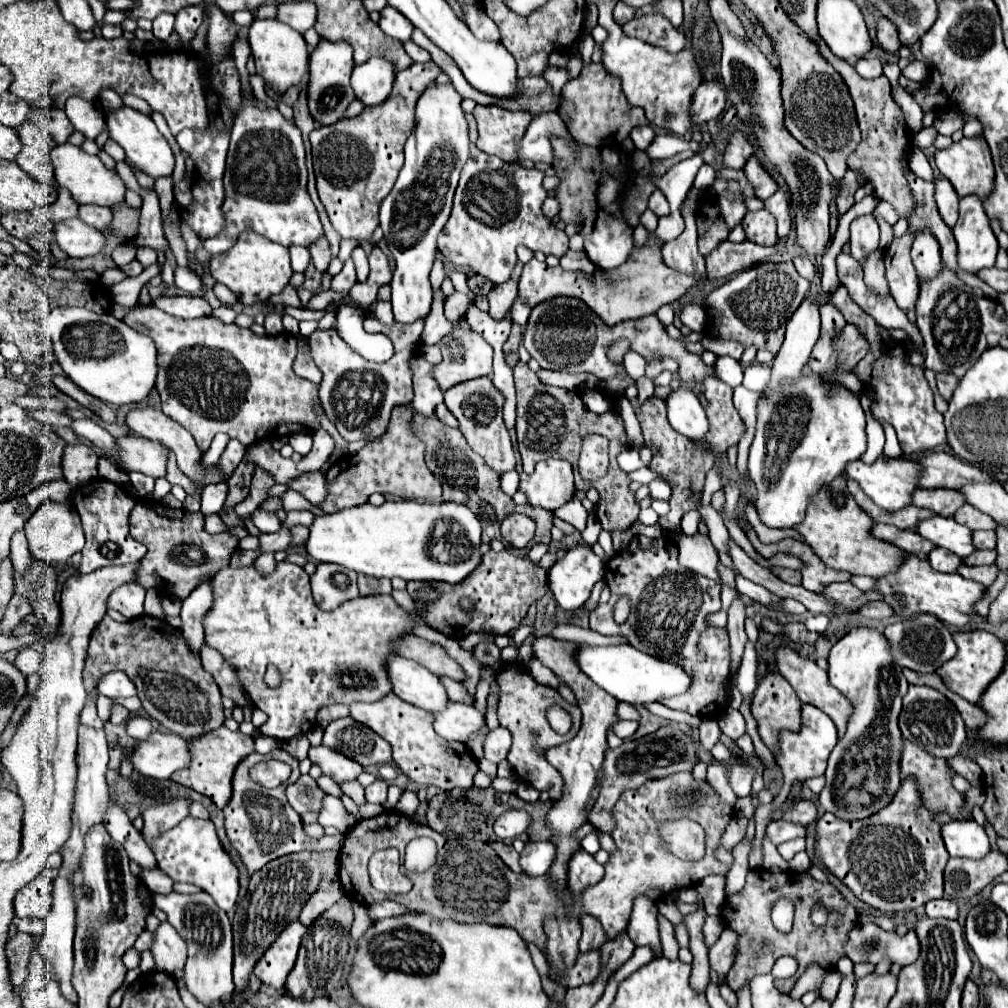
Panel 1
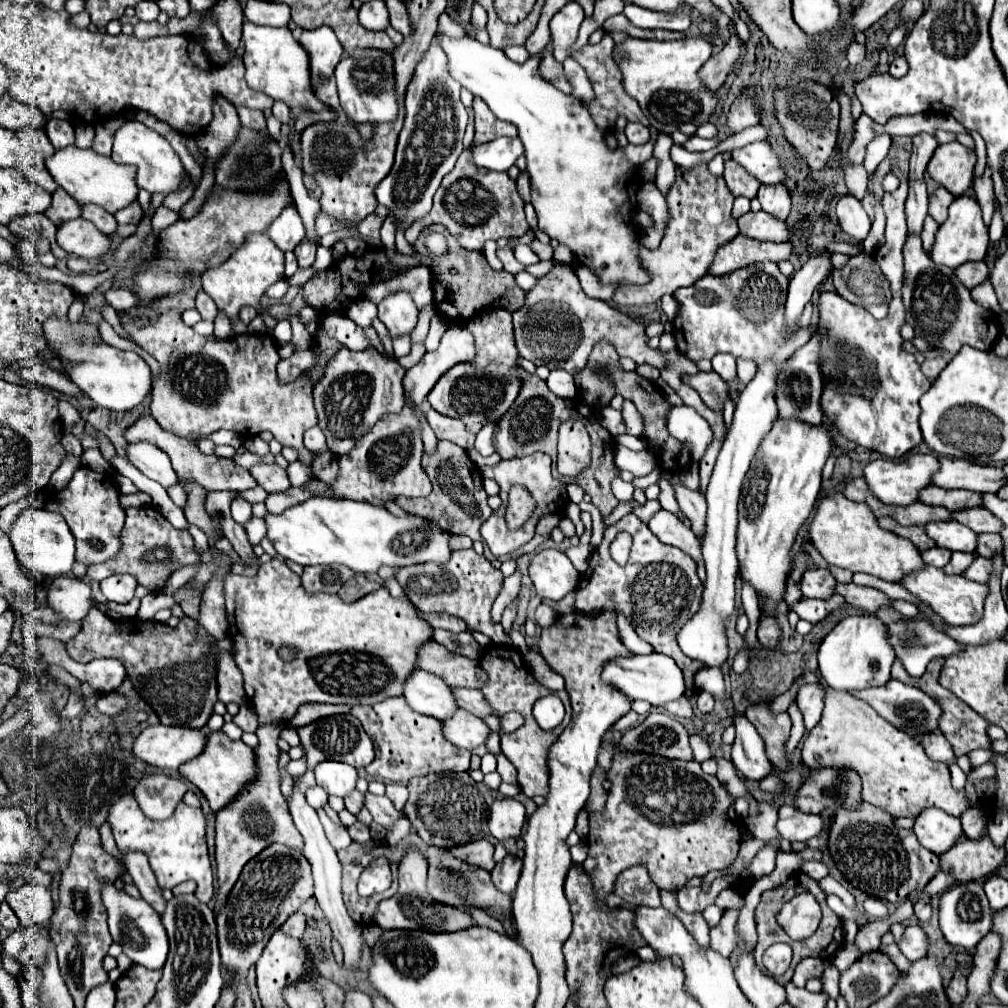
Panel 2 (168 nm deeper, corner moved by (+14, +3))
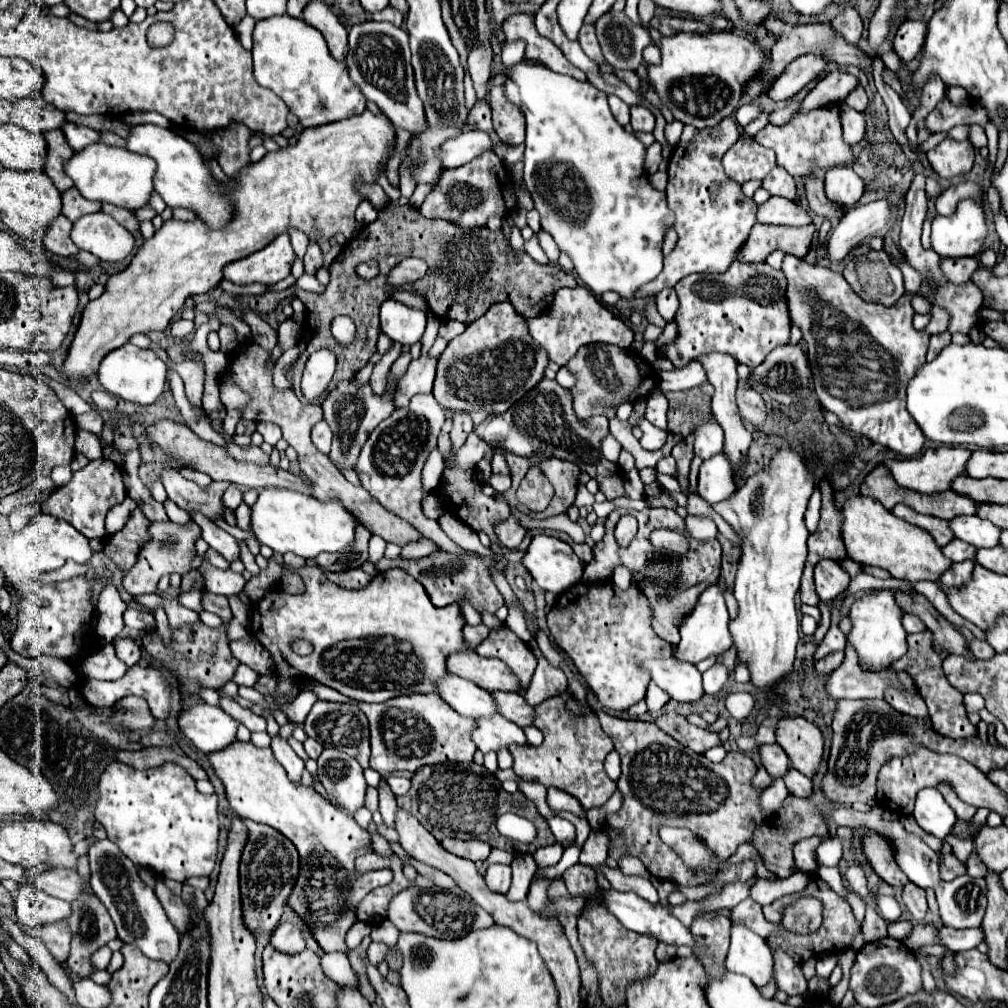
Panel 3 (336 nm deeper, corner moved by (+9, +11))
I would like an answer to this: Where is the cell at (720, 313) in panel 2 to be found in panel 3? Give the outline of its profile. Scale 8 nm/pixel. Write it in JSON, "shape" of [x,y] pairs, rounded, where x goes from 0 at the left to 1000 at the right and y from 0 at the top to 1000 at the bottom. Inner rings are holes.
{"shape":[[[728,260],[728,262],[724,262],[724,266],[718,272],[685,272],[671,282],[671,290],[675,296],[675,306],[669,315],[673,321],[673,333],[671,333],[671,337],[667,337],[659,343],[661,355],[669,361],[669,365],[677,365],[690,353],[702,351],[702,349],[722,351],[730,359],[748,365],[748,363],[756,361],[756,357],[762,353],[764,347],[768,347],[770,343],[782,341],[784,313],[782,313],[780,292],[778,292],[780,276],[774,268],[768,268],[758,260],[754,260],[754,262]],[[748,274],[758,274],[758,278],[750,280]]]}

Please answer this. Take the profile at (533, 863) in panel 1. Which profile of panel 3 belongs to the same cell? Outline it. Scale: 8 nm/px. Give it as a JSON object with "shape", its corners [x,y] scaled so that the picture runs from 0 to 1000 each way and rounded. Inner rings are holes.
{"shape":[[[486,857],[480,873],[482,873],[482,879],[484,879],[488,885],[502,887],[504,881],[506,881],[508,863],[506,863],[506,859],[500,859],[500,857]]]}

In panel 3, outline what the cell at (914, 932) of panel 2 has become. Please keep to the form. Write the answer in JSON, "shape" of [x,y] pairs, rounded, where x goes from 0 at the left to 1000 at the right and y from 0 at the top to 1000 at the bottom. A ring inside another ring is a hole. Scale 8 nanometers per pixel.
{"shape":[[[974,919],[962,923],[946,923],[946,921],[933,921],[933,935],[940,938],[944,944],[956,944],[968,940],[976,933]]]}

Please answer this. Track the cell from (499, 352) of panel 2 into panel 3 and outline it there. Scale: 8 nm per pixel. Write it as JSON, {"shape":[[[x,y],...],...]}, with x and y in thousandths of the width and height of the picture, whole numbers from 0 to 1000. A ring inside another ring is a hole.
{"shape":[[[494,300],[444,339],[435,357],[431,393],[442,407],[502,409],[540,375],[542,363],[542,345],[526,333],[522,315],[506,300]]]}

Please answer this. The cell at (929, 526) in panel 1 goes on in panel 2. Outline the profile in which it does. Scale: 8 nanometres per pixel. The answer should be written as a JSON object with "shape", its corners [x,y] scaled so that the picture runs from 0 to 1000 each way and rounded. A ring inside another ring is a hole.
{"shape":[[[939,516],[939,518],[922,518],[916,522],[920,532],[928,536],[930,542],[939,544],[943,548],[967,548],[969,542],[969,530],[961,526],[959,522]]]}

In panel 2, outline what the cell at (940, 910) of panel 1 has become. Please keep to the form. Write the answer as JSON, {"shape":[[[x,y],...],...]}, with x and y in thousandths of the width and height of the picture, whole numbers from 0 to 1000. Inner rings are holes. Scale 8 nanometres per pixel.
{"shape":[[[910,893],[908,895],[908,909],[912,911],[912,915],[922,915],[924,909],[926,909],[924,899],[920,895],[916,895],[916,893]]]}

